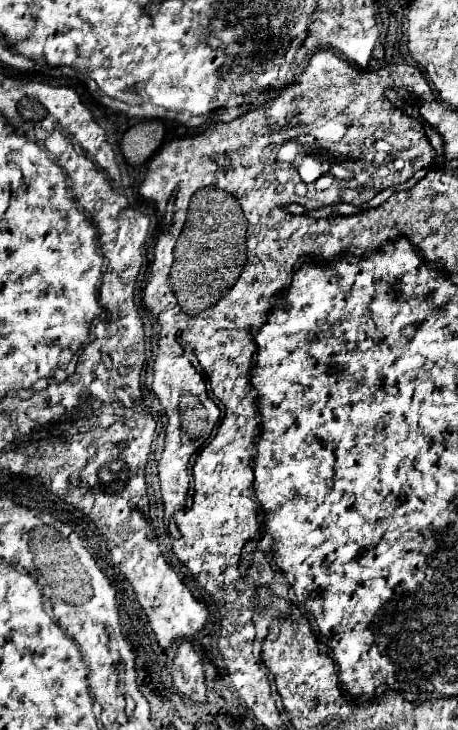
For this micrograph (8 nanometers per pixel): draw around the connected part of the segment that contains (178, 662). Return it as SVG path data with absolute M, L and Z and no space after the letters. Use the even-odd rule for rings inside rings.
M183 640L177 646L177 656L173 660L171 674L173 674L173 684L181 694L185 694L187 698L191 698L195 702L207 702L203 664L201 664L201 658L197 656L195 648L191 646L191 642Z

